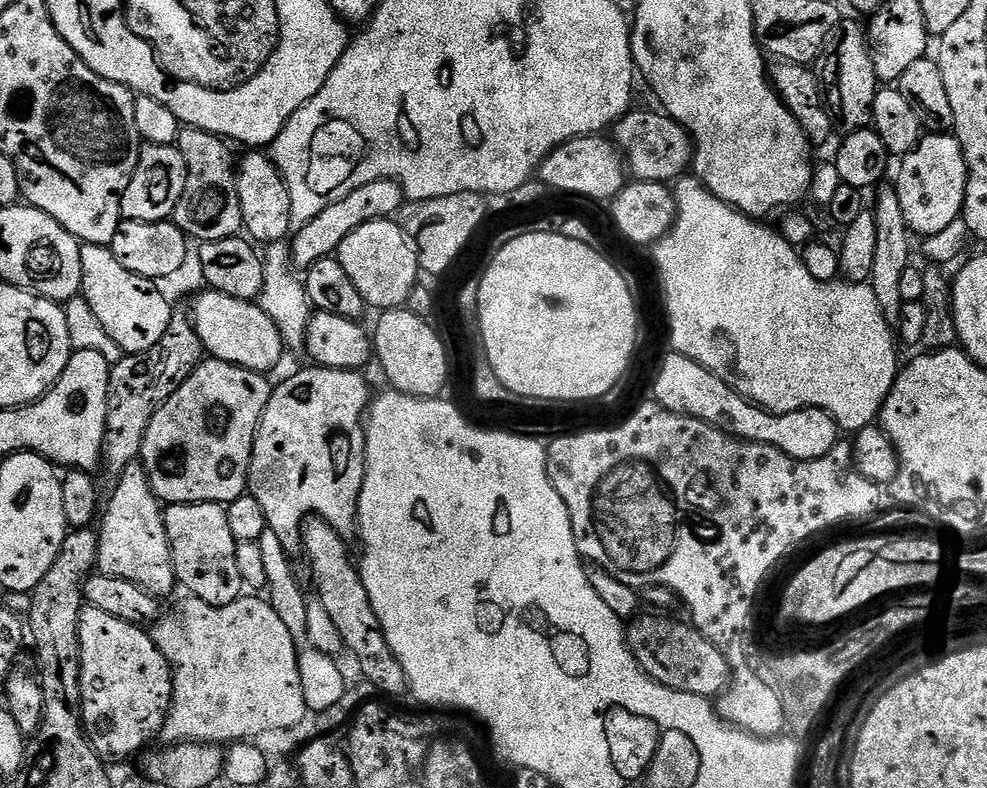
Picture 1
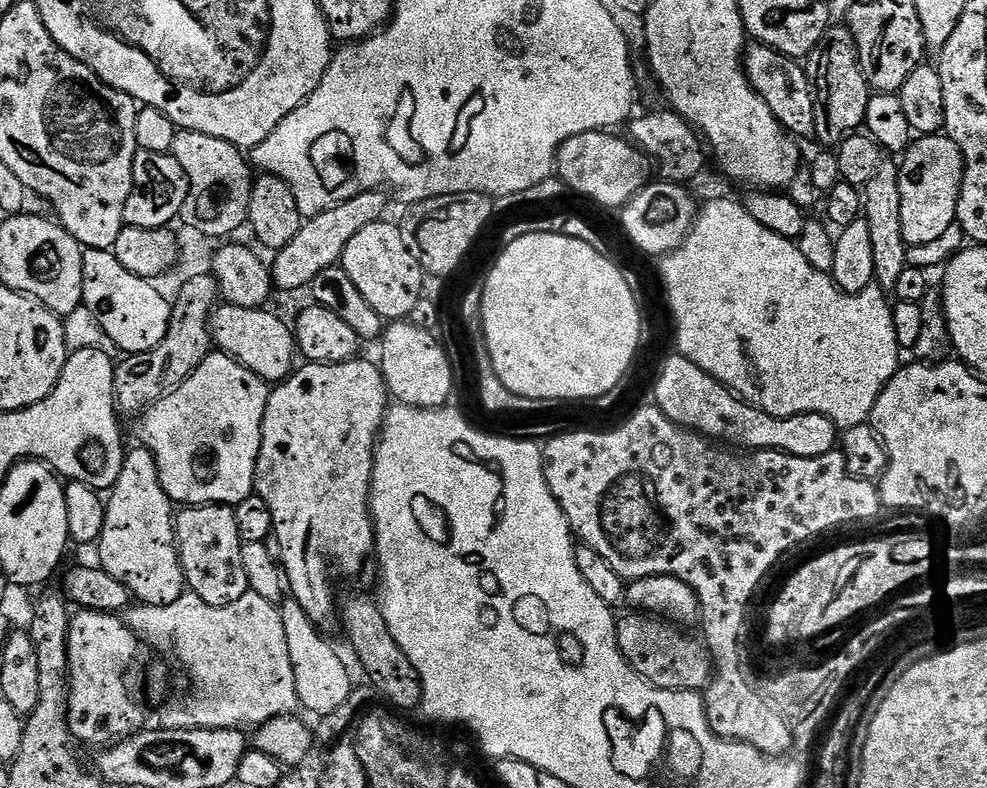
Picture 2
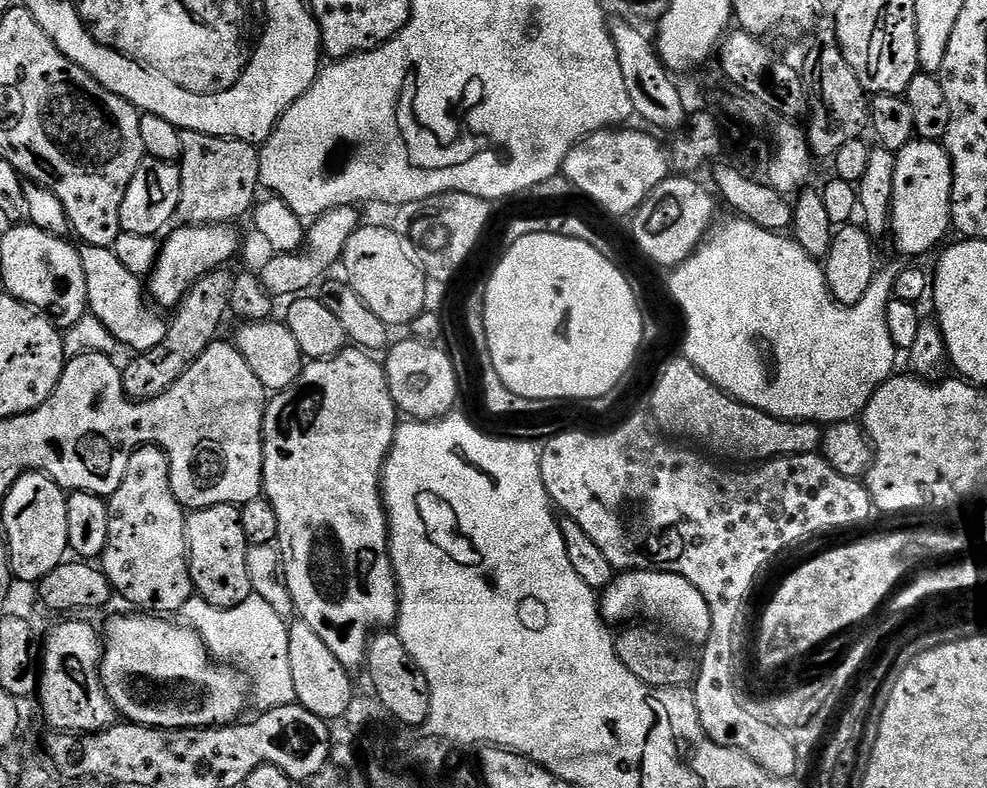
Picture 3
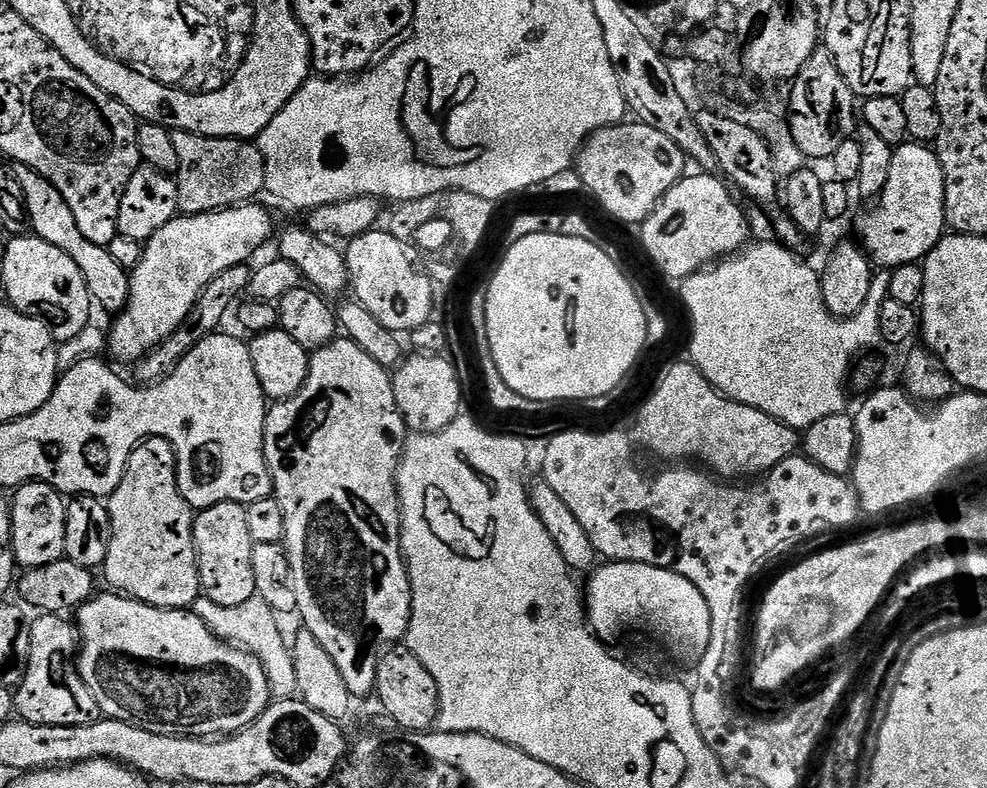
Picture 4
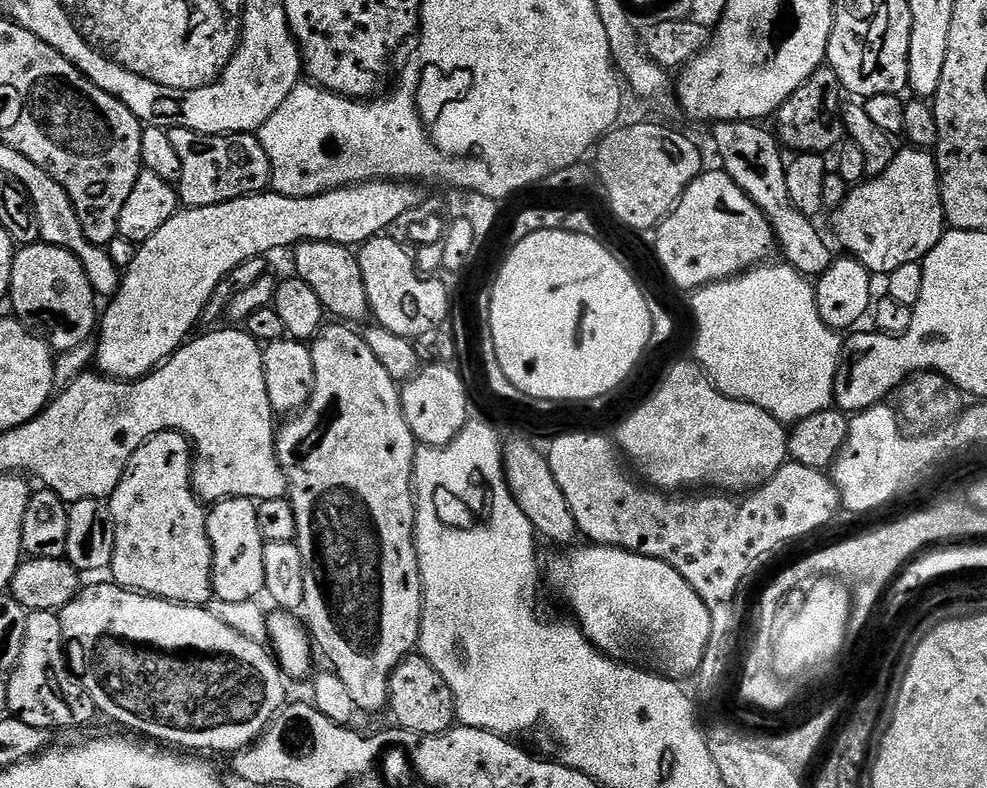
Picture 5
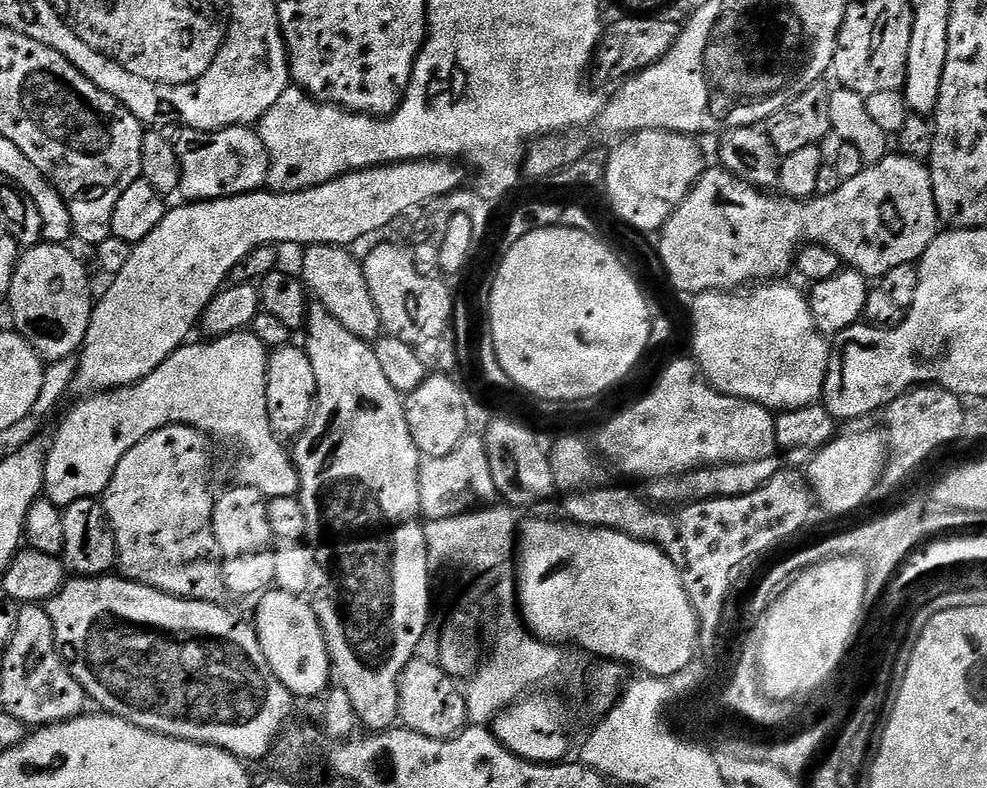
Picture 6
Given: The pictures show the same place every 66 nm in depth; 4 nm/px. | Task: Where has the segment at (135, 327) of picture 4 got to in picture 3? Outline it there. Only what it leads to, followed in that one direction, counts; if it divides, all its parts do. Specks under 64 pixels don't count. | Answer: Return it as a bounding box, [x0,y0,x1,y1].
[146,224,240,309]

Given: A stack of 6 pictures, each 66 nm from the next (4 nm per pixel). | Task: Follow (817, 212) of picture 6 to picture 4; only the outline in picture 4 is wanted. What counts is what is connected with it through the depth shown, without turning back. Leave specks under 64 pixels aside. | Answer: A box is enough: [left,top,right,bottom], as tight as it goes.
[645,142,946,276]

